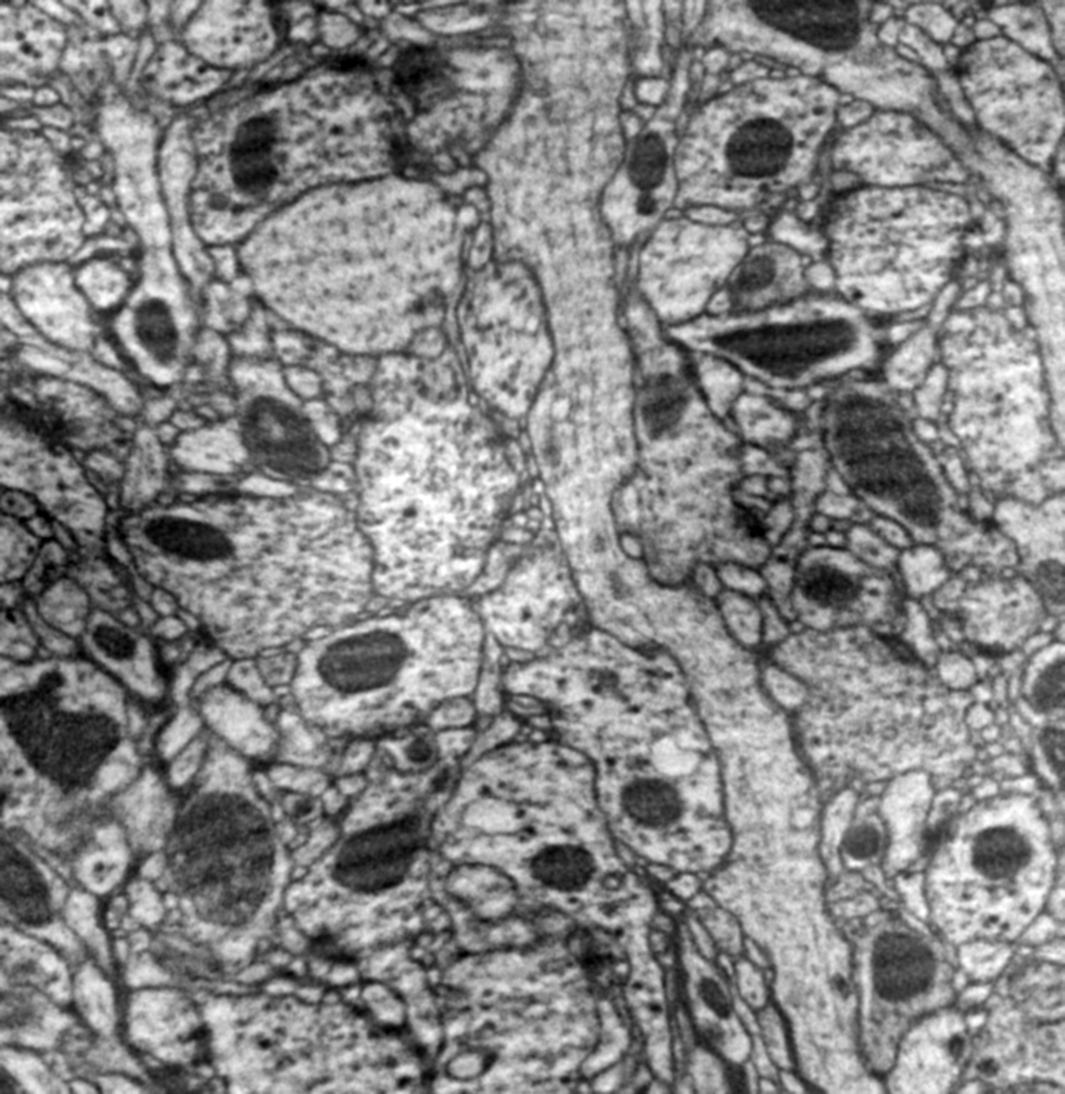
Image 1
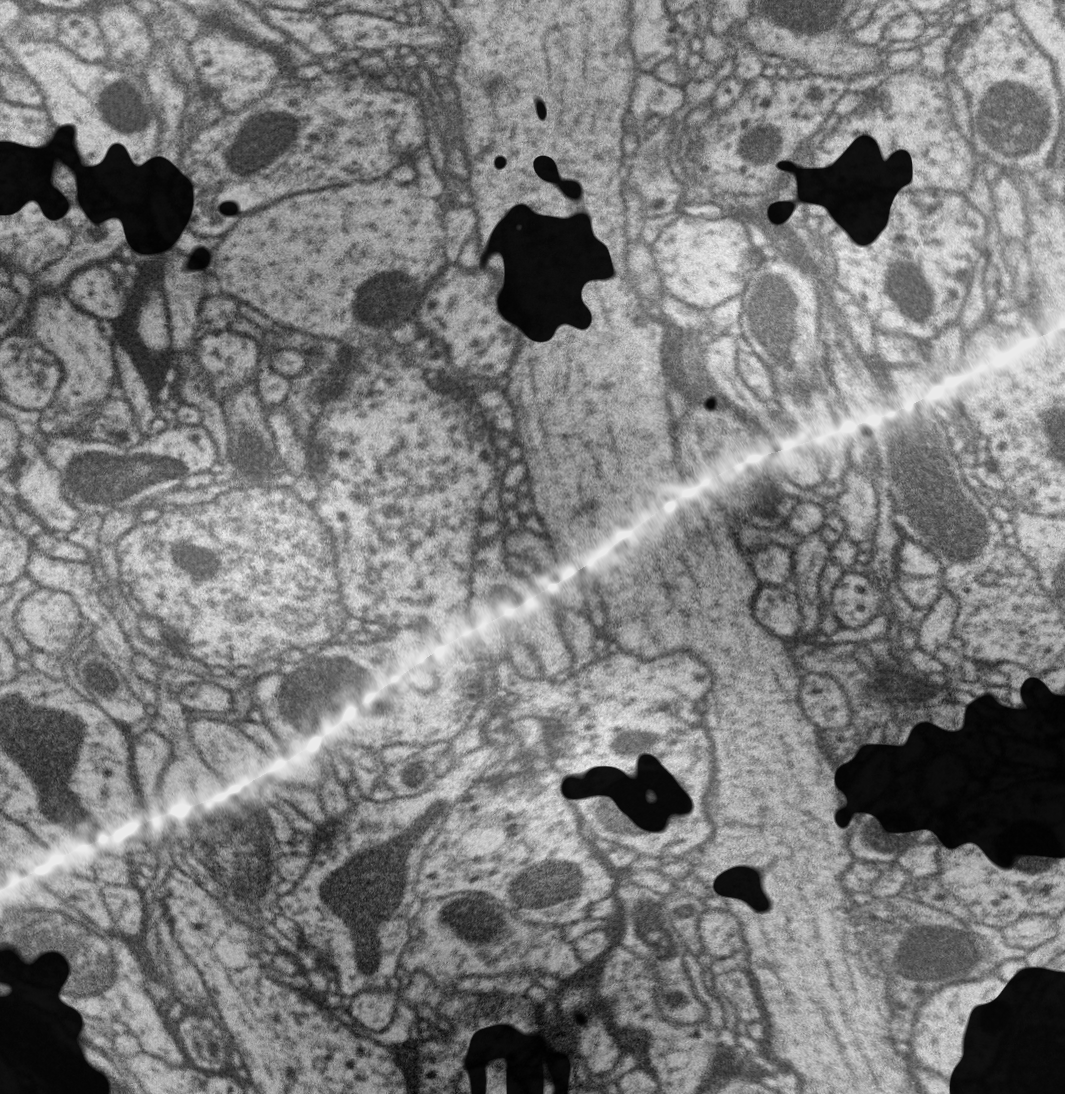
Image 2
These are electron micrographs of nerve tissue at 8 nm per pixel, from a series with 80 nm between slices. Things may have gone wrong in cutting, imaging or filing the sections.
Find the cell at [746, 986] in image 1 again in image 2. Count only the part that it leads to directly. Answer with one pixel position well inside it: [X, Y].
[720, 930]

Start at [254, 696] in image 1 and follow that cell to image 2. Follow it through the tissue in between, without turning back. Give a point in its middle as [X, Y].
[206, 696]

